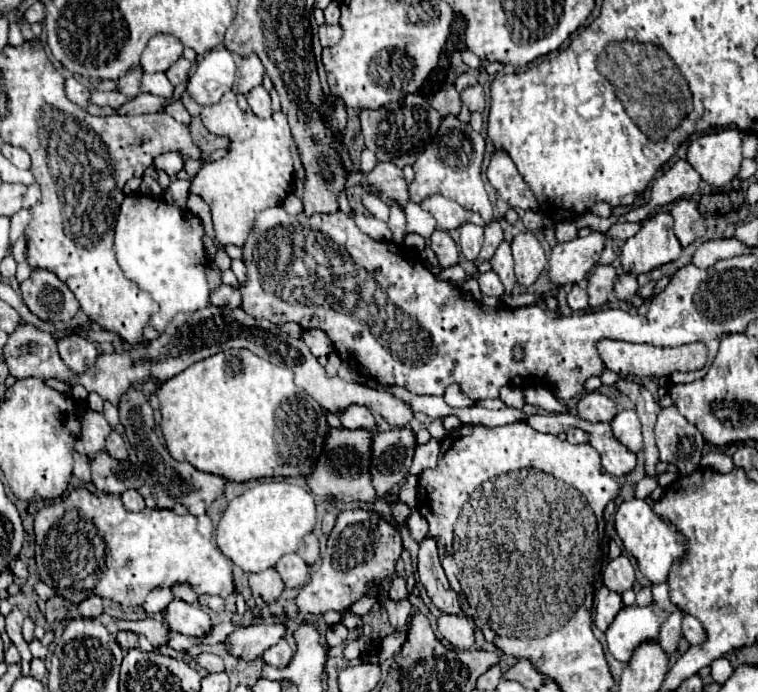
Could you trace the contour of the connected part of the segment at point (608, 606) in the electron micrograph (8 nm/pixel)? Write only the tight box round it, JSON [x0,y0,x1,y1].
[595,587,623,631]

